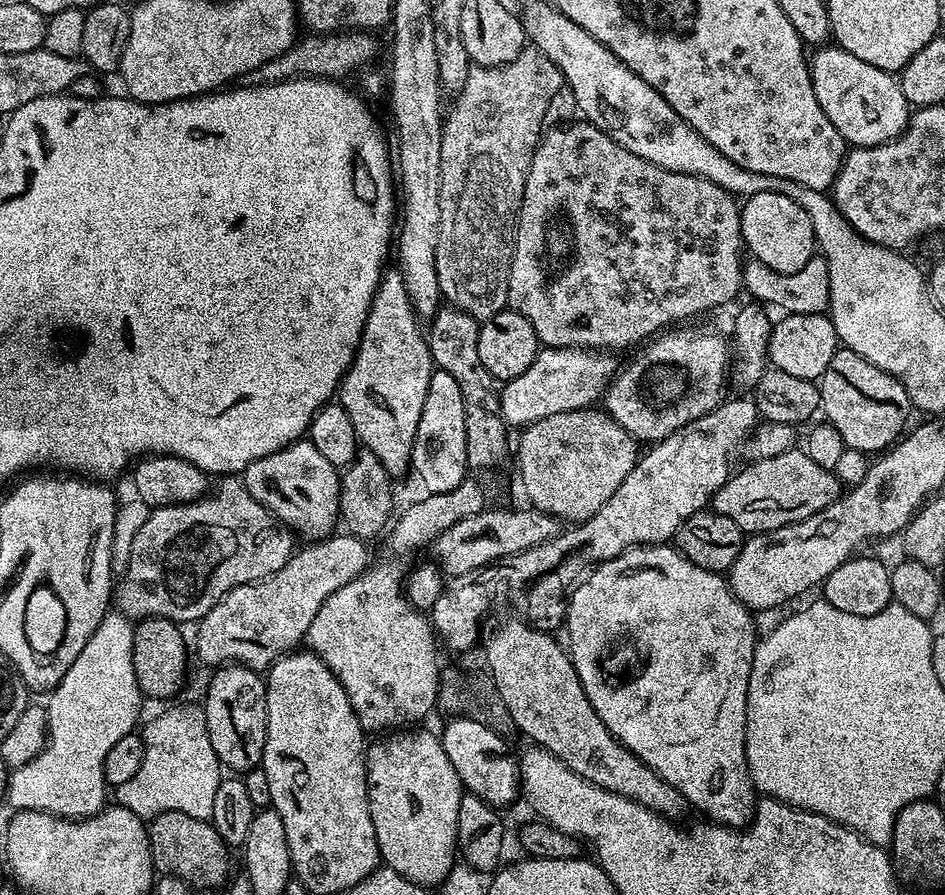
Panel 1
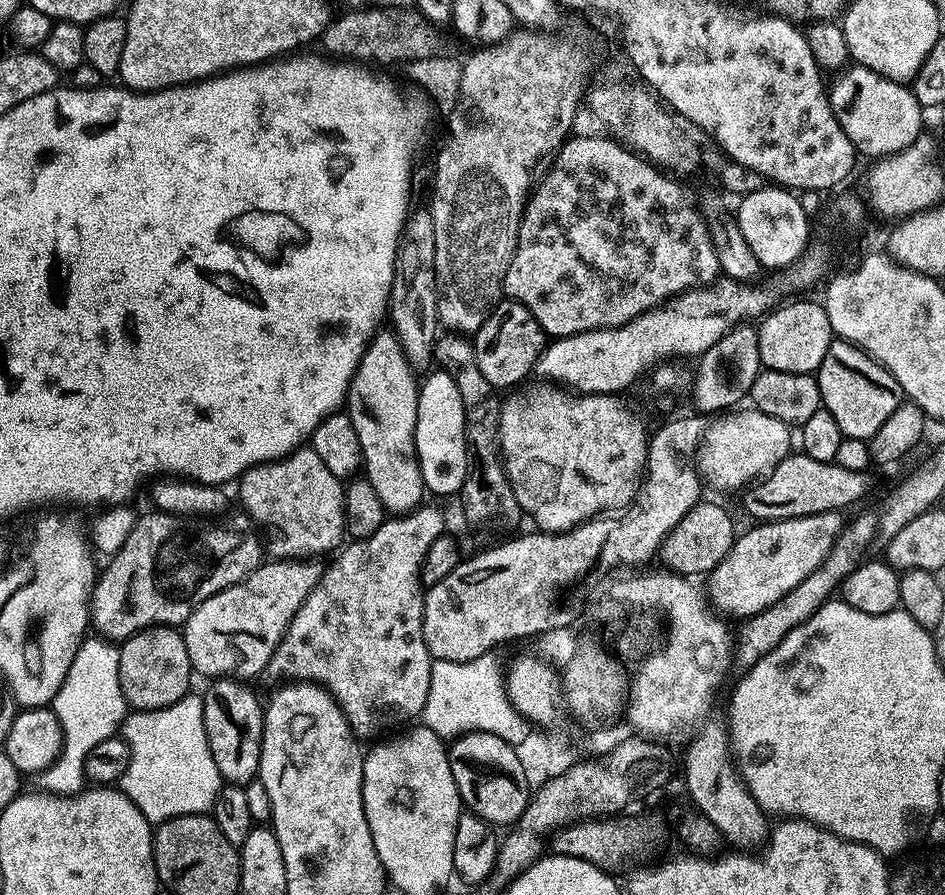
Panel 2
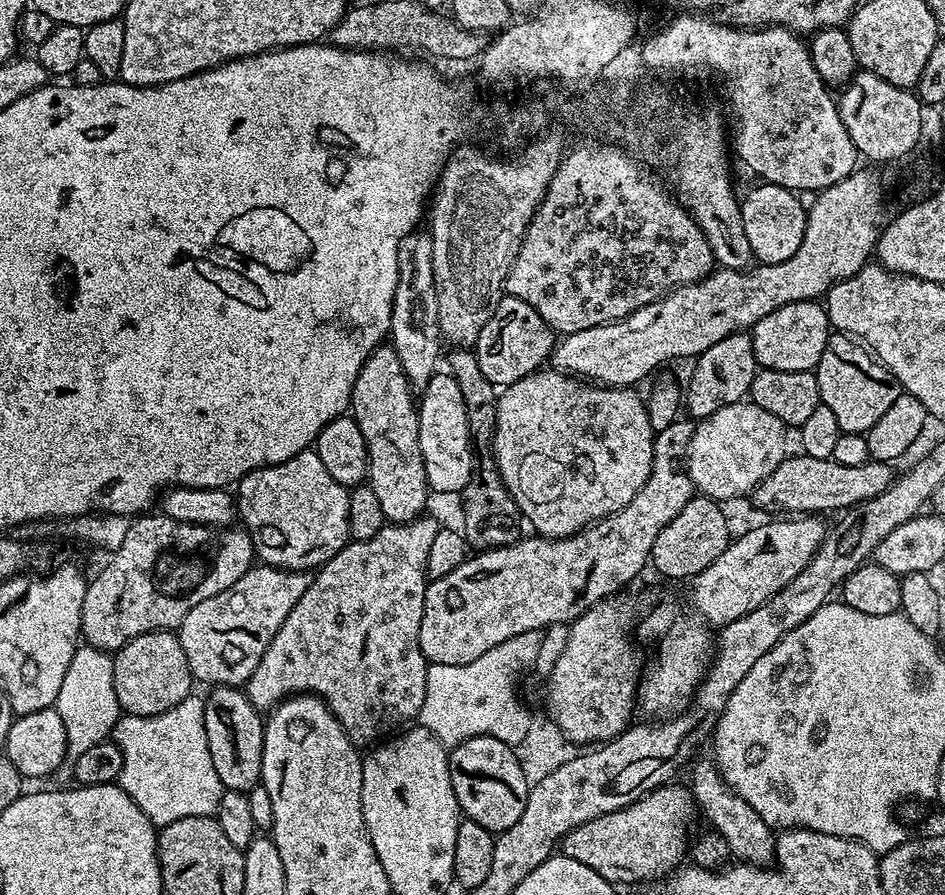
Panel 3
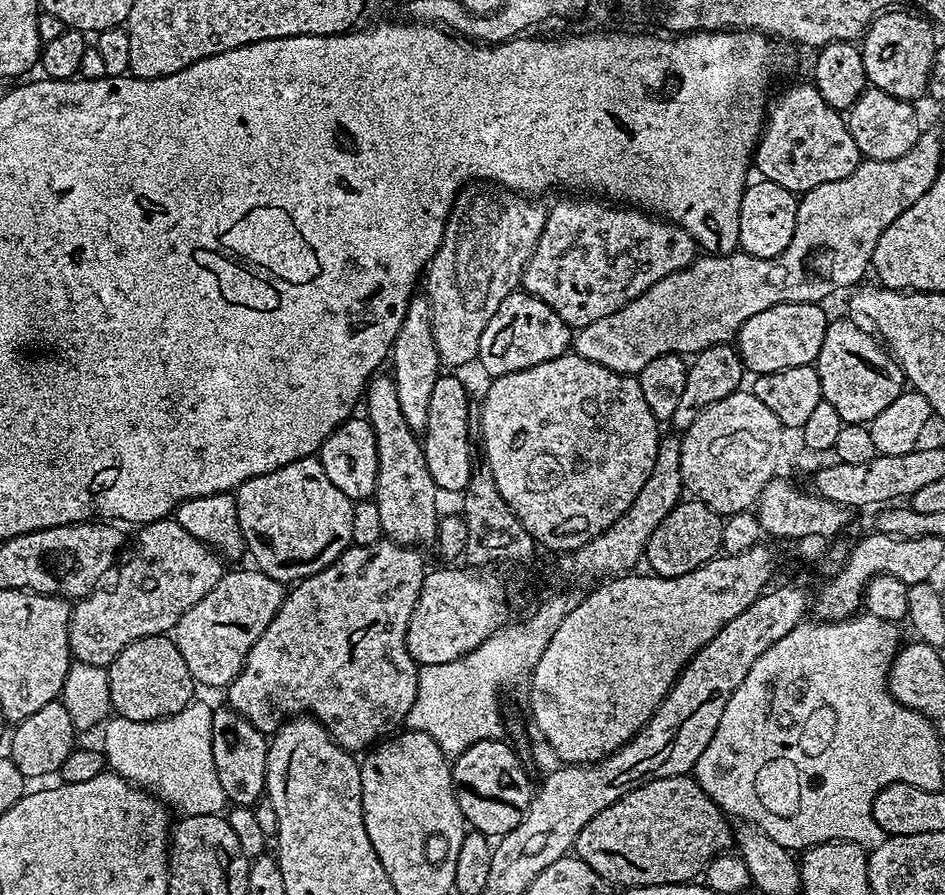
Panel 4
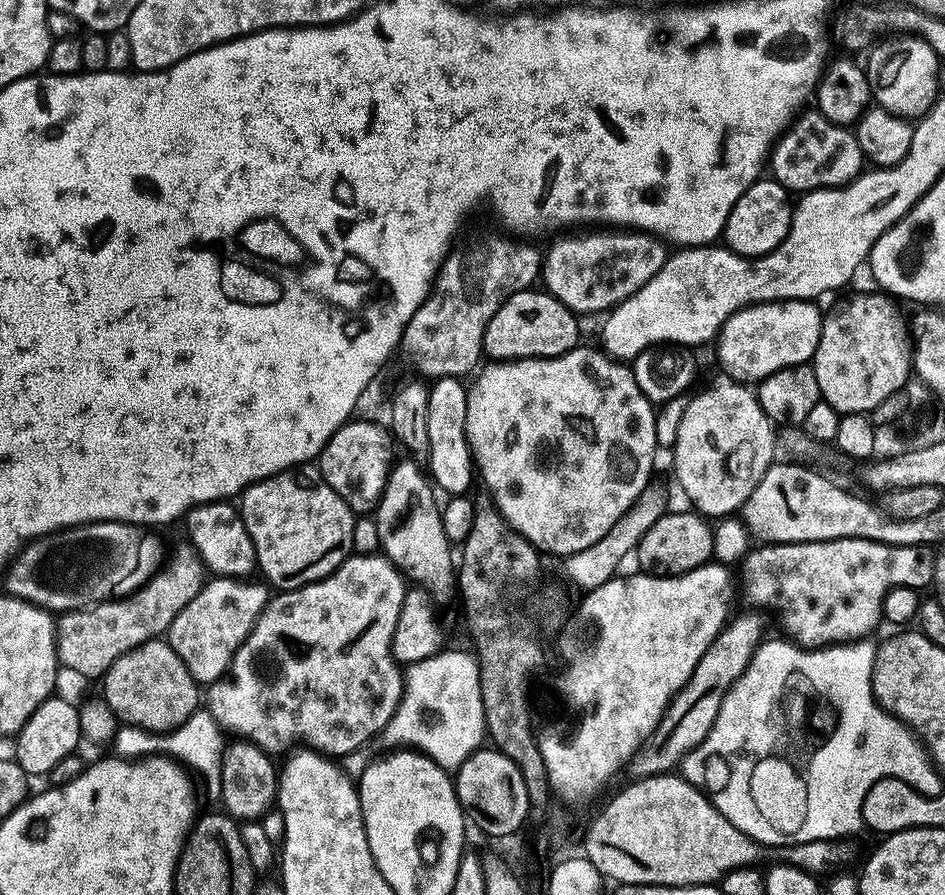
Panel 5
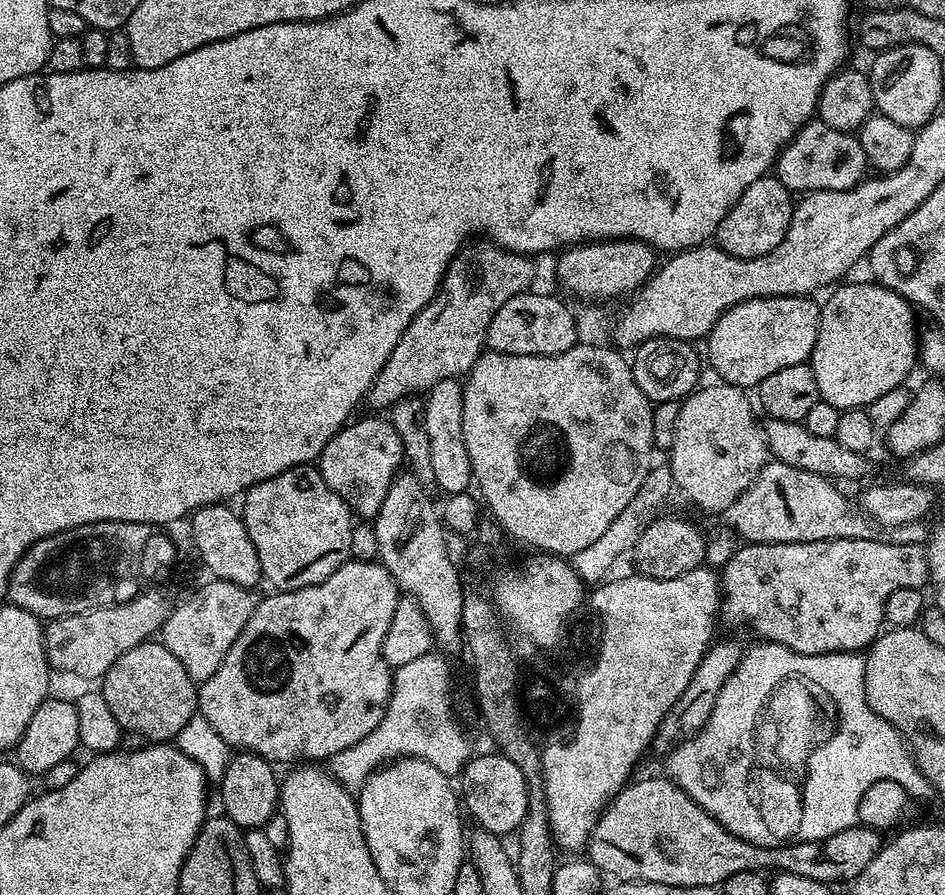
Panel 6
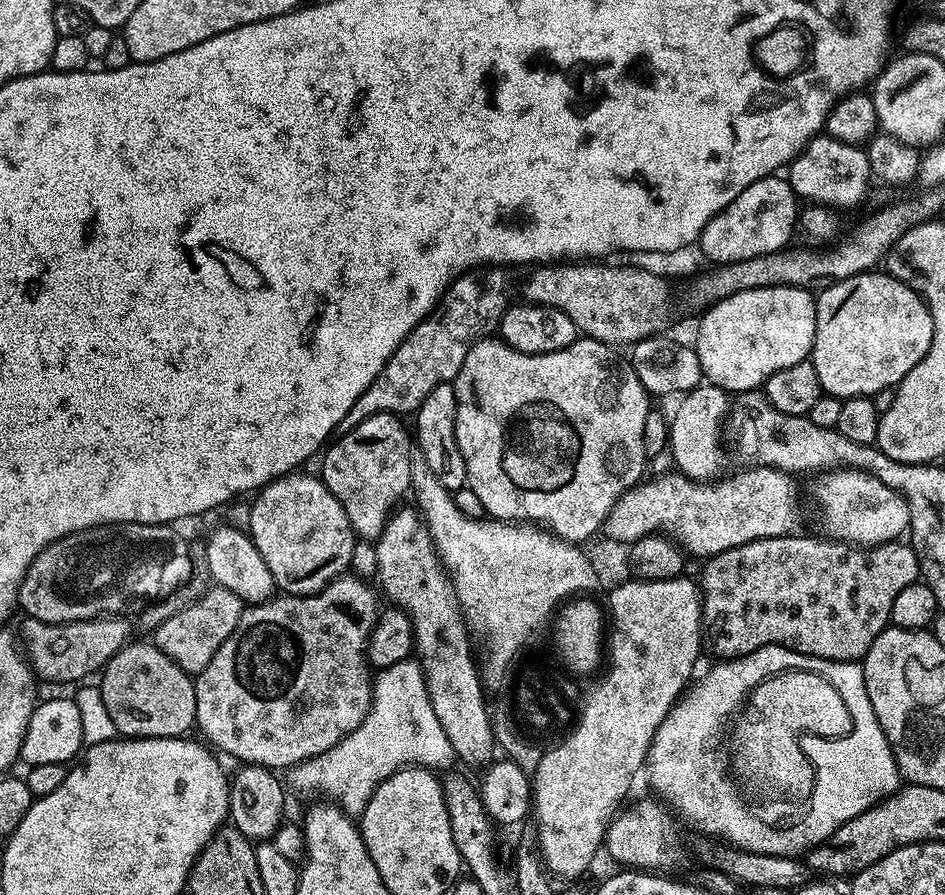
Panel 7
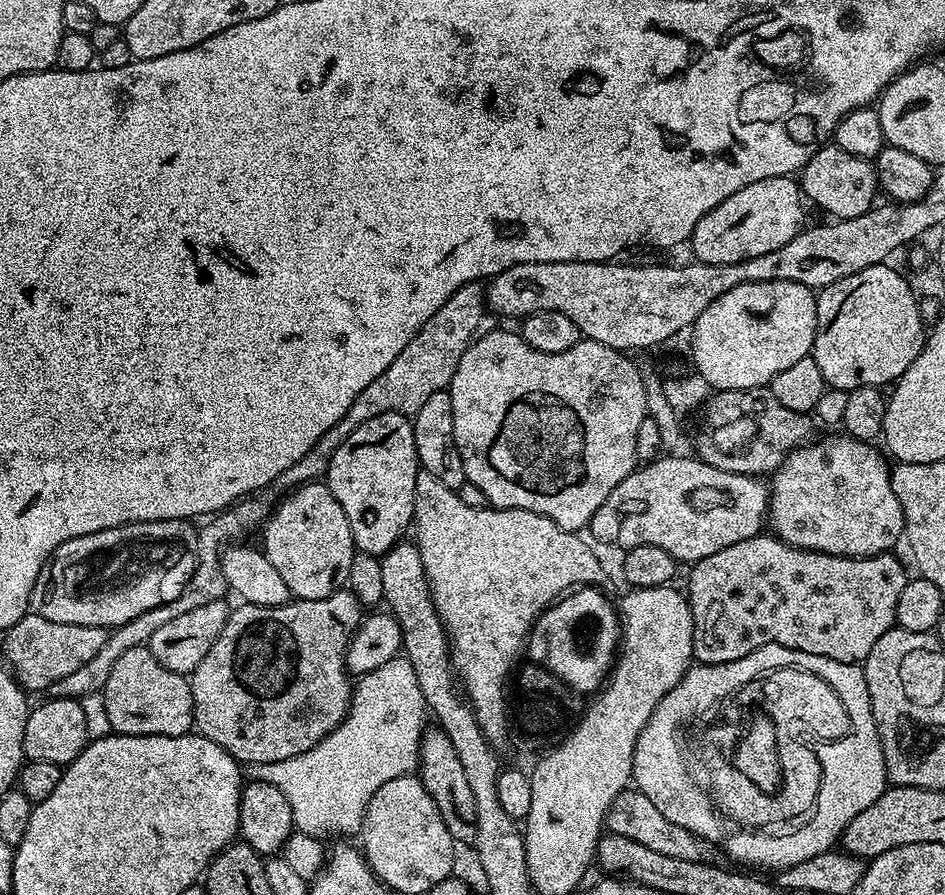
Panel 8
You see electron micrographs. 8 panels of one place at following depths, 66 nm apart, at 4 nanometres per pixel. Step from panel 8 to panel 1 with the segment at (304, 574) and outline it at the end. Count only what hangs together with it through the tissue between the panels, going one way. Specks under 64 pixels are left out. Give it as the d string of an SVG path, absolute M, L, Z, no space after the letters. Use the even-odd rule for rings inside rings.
M301 438L266 458L251 460L242 473L244 489L253 496L267 512L293 533L308 536L313 541L333 535L340 515L341 473L333 464L322 458L318 446Z

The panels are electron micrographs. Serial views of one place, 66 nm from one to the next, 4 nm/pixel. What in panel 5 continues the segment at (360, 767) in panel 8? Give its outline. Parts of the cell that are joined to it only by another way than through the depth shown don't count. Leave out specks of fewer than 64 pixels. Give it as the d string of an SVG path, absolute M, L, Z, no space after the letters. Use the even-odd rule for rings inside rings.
M441 650L430 658L422 658L418 662L407 665L403 669L404 673L404 693L398 702L398 706L394 710L394 714L390 718L390 722L385 726L382 733L382 740L392 744L388 746L407 746L409 749L423 752L425 756L429 756L435 764L445 770L455 770L462 766L462 762L466 762L466 758L470 758L472 752L476 752L485 743L488 735L488 727L486 726L486 718L484 717L484 707L482 706L482 686L480 685L480 665L477 657L471 651L468 652L448 652L449 650Z

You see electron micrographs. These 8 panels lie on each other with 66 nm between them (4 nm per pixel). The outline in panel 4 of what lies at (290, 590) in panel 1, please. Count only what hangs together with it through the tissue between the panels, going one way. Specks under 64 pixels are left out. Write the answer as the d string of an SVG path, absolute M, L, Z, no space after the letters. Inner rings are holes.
M247 567L241 572L225 571L218 586L214 586L214 590L210 590L202 602L190 606L190 610L186 610L176 624L176 645L186 661L186 670L190 670L197 685L227 689L242 670L254 642L258 642L282 606L286 595L285 585L255 567Z

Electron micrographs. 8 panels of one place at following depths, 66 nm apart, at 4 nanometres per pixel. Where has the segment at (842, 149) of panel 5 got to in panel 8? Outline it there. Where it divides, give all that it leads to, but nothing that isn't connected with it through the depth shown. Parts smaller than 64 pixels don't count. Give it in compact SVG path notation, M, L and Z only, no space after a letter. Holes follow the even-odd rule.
M825 146L819 148L814 154L814 158L810 158L810 162L806 162L806 166L799 173L798 183L801 193L809 201L812 200L824 212L829 212L829 217L836 220L845 220L846 218L858 218L862 214L866 214L877 203L878 185L876 182L876 166L873 161L863 160L862 158L854 158L854 154L846 154L846 150L835 146Z

